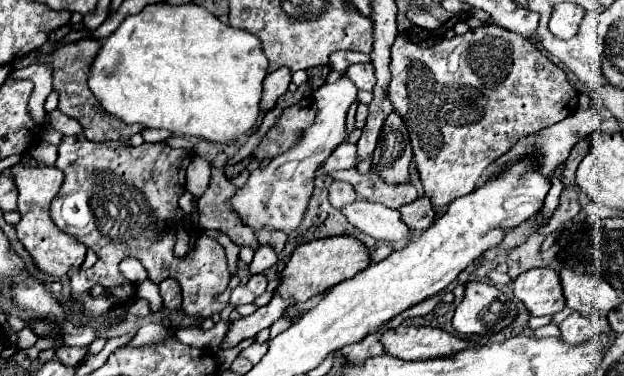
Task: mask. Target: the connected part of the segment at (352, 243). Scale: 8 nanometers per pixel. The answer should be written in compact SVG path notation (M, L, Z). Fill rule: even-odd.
M349 235L325 237L325 239L317 239L317 241L309 241L305 245L299 245L293 251L291 261L287 263L287 267L281 273L283 281L277 289L277 295L271 299L271 303L265 307L259 307L249 317L241 317L241 319L233 321L229 331L225 333L219 349L229 349L229 347L235 347L237 343L241 343L243 339L255 337L261 329L271 327L289 305L305 303L307 299L325 293L329 287L345 281L345 279L351 279L353 275L365 271L369 267L369 261L371 261L371 251L363 245L363 241L359 241L357 237L349 237Z

